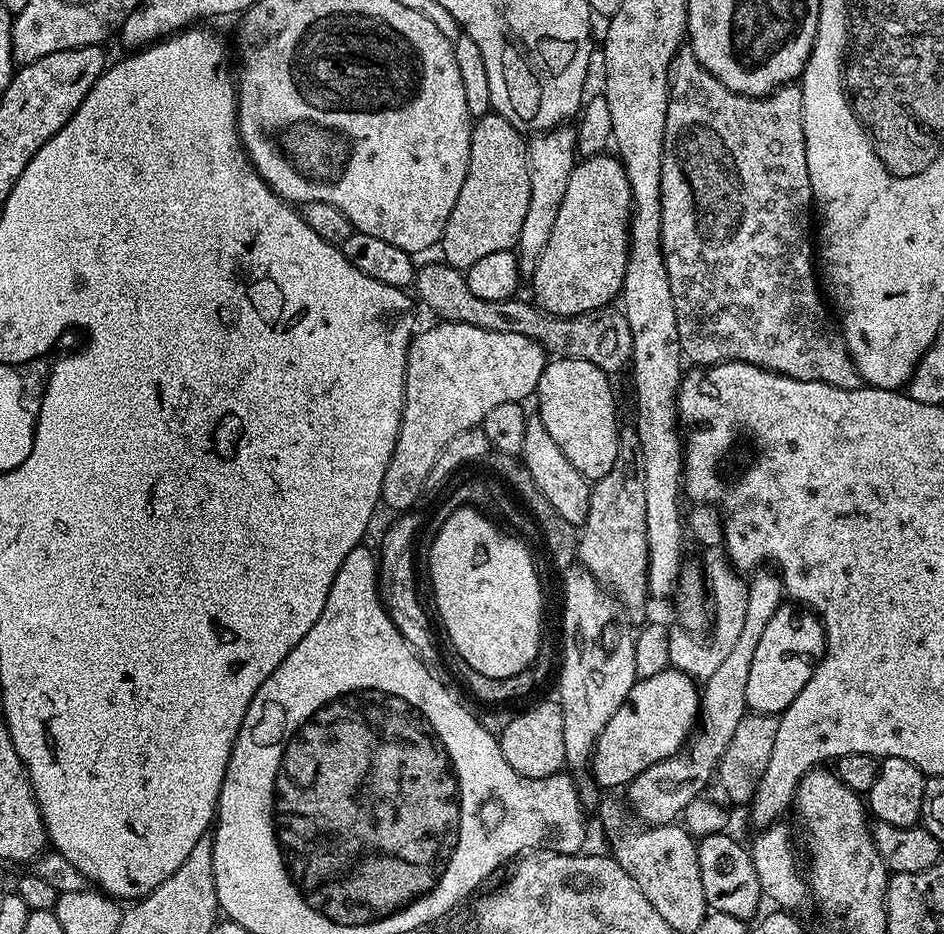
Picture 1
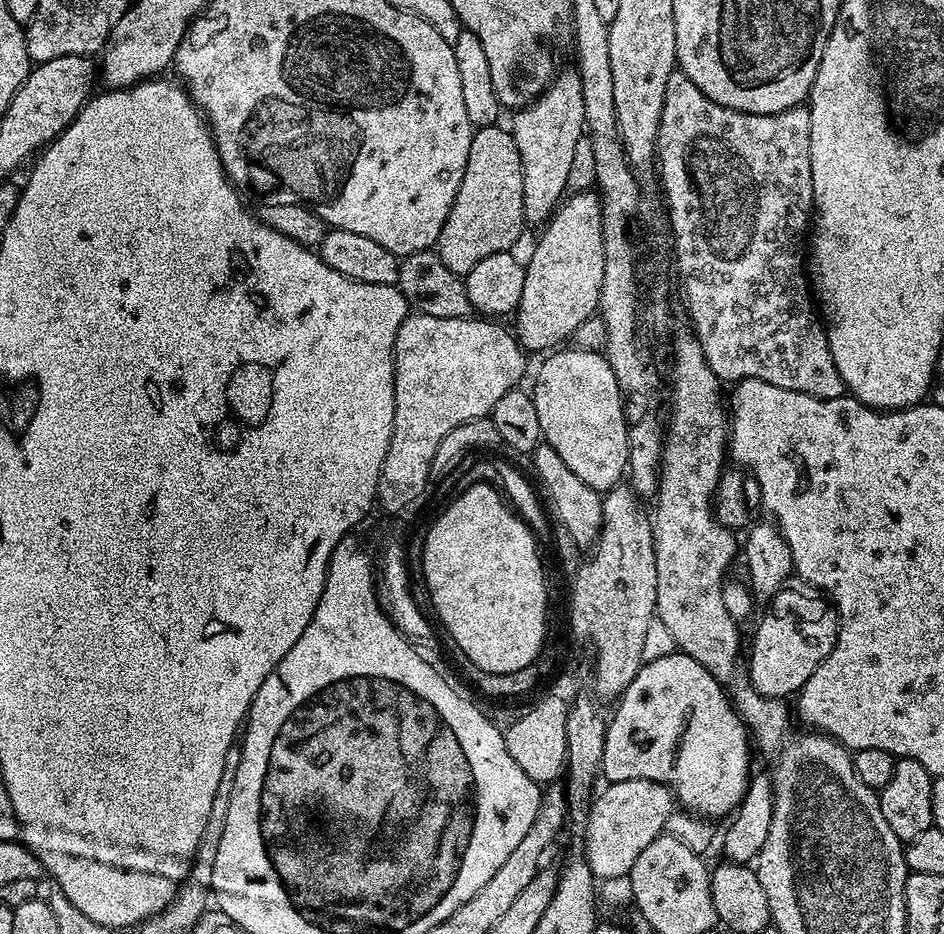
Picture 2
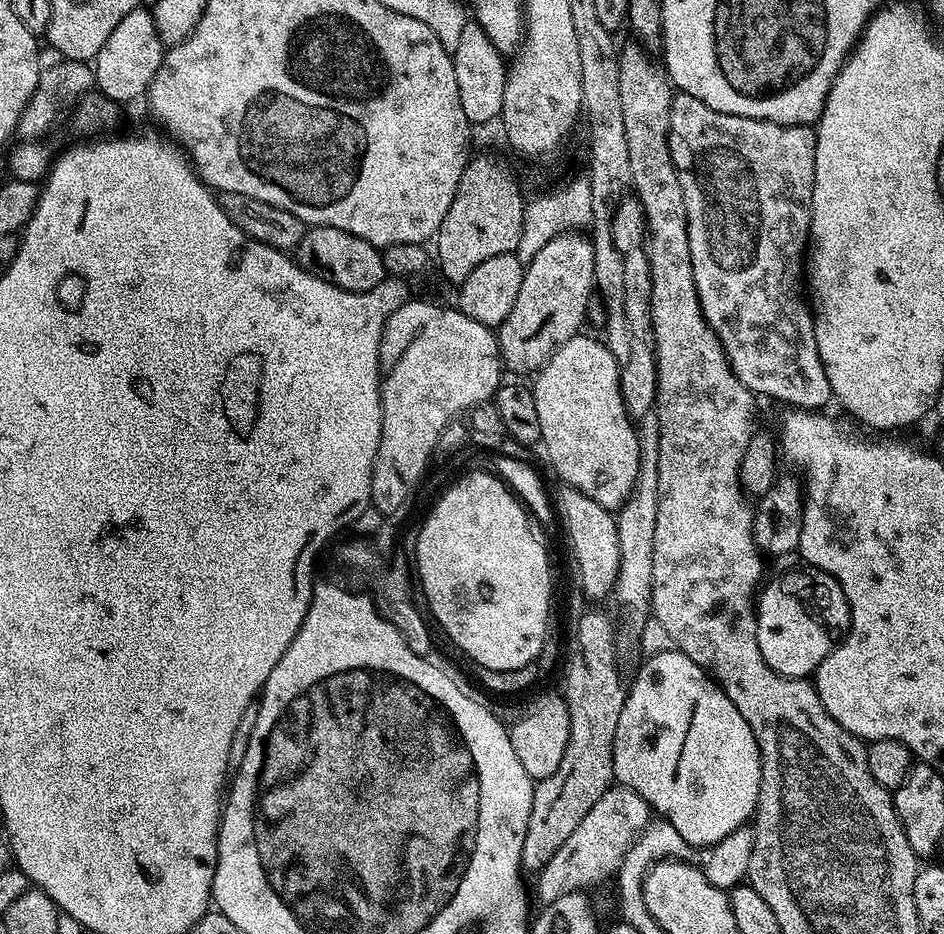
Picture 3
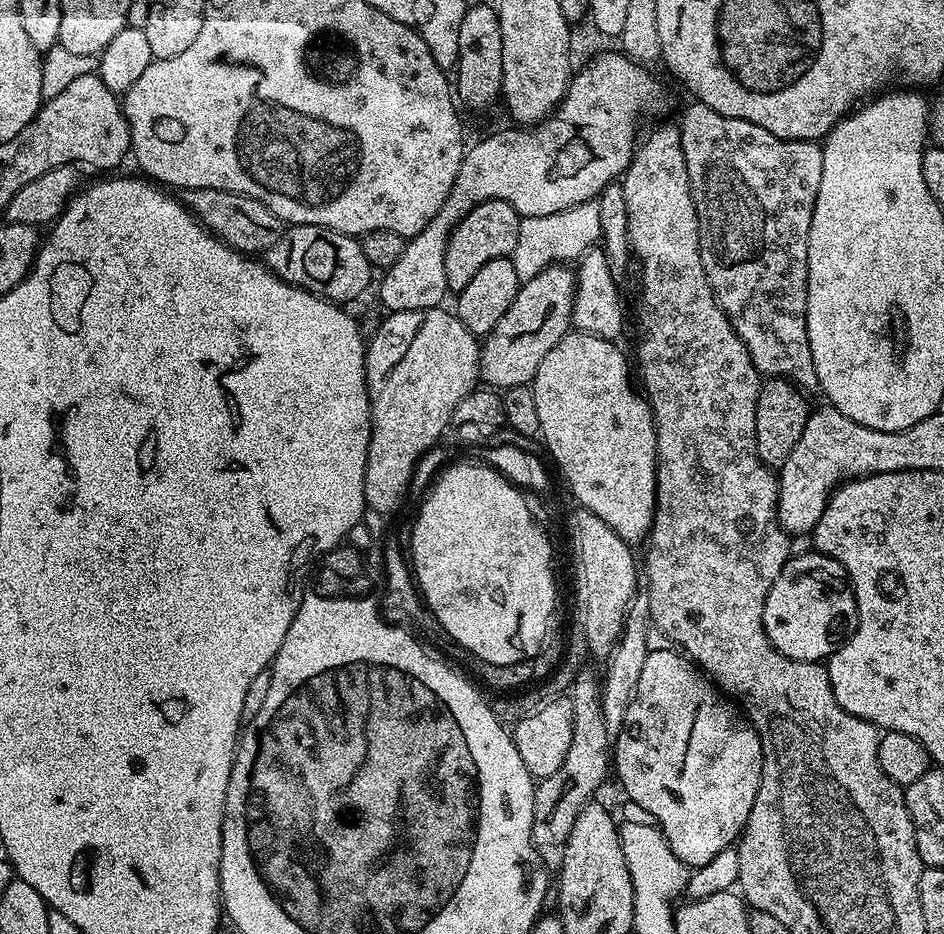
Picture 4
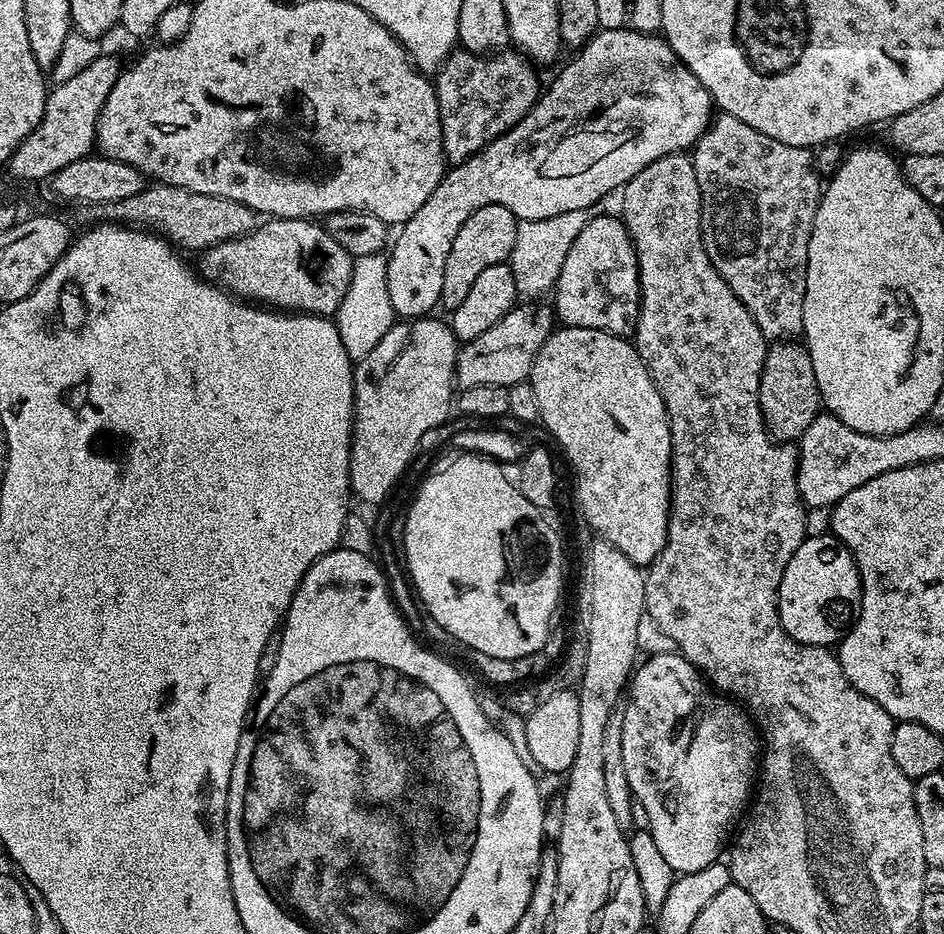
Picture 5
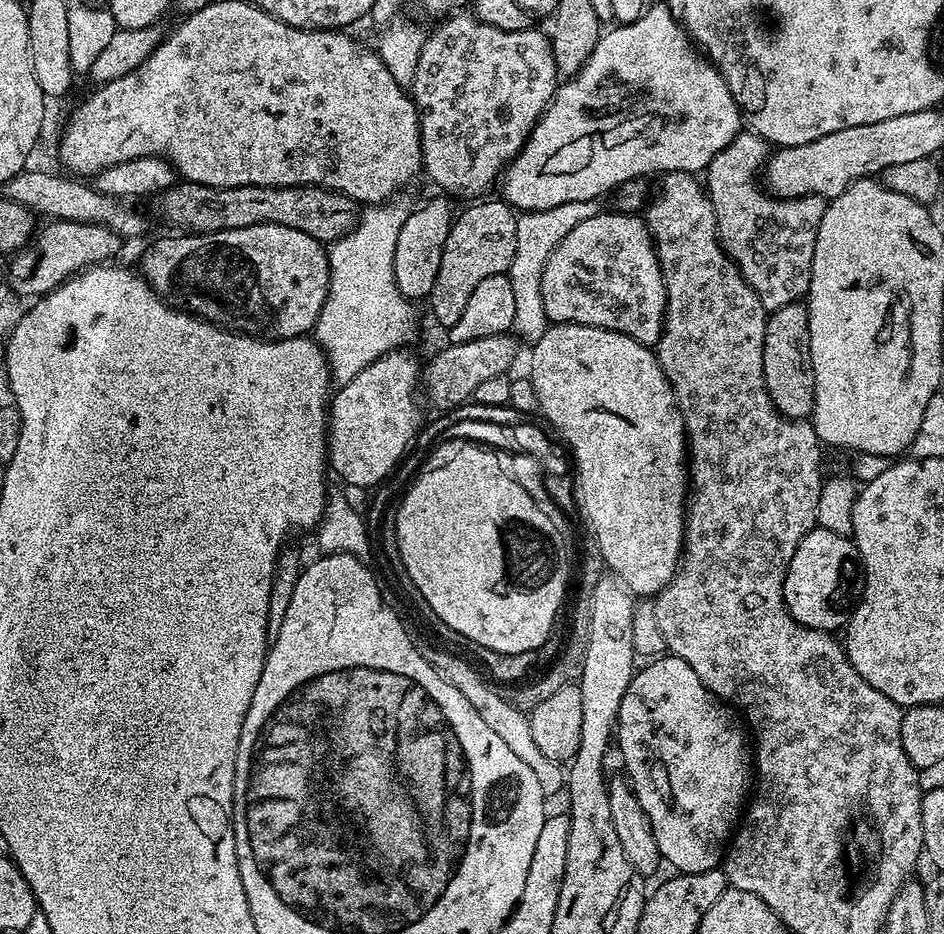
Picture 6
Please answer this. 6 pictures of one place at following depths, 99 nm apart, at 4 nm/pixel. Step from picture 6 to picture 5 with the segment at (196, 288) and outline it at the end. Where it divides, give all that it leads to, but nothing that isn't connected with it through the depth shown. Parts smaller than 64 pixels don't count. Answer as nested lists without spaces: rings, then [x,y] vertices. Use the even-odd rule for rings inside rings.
[[[272,218],[264,223],[244,236],[204,249],[198,256],[199,275],[237,298],[263,302],[273,310],[281,308],[296,314],[335,317],[350,286],[353,256],[338,246],[323,223],[308,218]]]

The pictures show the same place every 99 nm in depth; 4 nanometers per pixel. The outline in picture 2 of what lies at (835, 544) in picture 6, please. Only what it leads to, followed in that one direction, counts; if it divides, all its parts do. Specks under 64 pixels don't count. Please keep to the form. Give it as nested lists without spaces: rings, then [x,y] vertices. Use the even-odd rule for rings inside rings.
[[[792,587],[781,588],[767,601],[765,608],[768,609],[752,640],[752,657],[746,660],[746,671],[754,690],[775,700],[795,697],[810,674],[818,670],[818,666],[836,645],[838,617],[835,607],[815,591]]]

